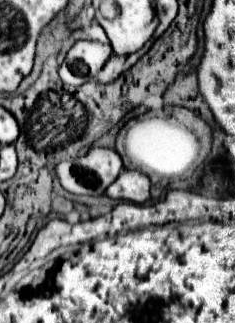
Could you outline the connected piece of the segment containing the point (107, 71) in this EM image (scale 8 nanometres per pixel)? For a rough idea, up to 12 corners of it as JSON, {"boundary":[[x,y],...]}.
{"boundary":[[138,53],[130,57],[110,55],[110,61],[98,73],[100,83],[114,81],[122,71],[130,69]]}

